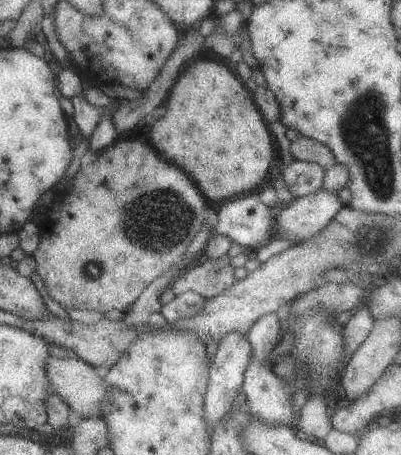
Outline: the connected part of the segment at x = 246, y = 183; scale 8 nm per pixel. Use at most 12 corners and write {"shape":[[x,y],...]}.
{"shape":[[198,57],[146,126],[208,202],[257,191],[277,141],[253,93]]}

